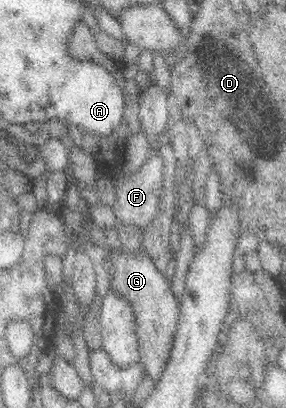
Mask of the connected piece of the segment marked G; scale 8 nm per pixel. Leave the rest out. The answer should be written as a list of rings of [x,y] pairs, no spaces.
[[[110,249],[105,255],[108,273],[108,283],[114,293],[117,293],[132,309],[136,321],[137,337],[139,340],[139,353],[144,371],[155,381],[158,381],[160,373],[163,373],[164,365],[170,357],[172,341],[176,335],[178,315],[180,315],[180,303],[174,299],[170,291],[170,282],[162,276],[162,272],[156,269],[152,260],[143,250],[127,252]]]

